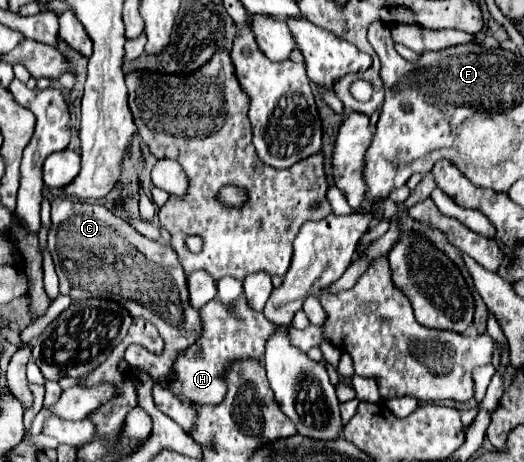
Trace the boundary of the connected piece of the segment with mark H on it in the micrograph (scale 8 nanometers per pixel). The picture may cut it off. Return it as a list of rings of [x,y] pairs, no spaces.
[[[239,296],[233,304],[233,312],[229,312],[229,306],[221,304],[219,298],[207,302],[201,310],[201,334],[199,338],[187,348],[187,352],[181,352],[177,360],[173,362],[173,376],[161,384],[169,388],[169,392],[181,400],[181,402],[193,402],[199,406],[217,406],[223,402],[223,396],[227,394],[227,382],[225,374],[227,368],[233,362],[239,360],[261,360],[265,356],[267,340],[273,332],[277,332],[275,324],[271,324],[261,312],[251,310],[251,306]]]

